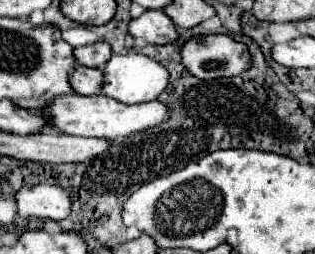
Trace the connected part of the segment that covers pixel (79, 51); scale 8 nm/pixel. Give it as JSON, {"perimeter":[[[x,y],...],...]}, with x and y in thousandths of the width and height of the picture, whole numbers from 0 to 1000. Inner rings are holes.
{"perimeter":[[[308,161],[295,177],[270,177],[270,185],[238,185],[238,217],[244,240],[270,264],[333,264],[340,240],[352,232],[352,185],[333,161]]]}

